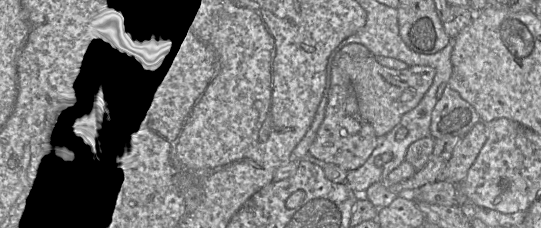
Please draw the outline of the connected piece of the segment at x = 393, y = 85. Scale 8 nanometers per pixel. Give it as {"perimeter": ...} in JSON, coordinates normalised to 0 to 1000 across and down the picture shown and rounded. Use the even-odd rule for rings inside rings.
{"perimeter":[[[628,219],[621,232],[621,285],[645,333],[665,504],[689,557],[699,601],[719,583],[738,544],[747,500],[774,456],[804,333],[804,303],[793,289],[760,289],[730,307],[701,281],[691,246],[649,250]]]}

